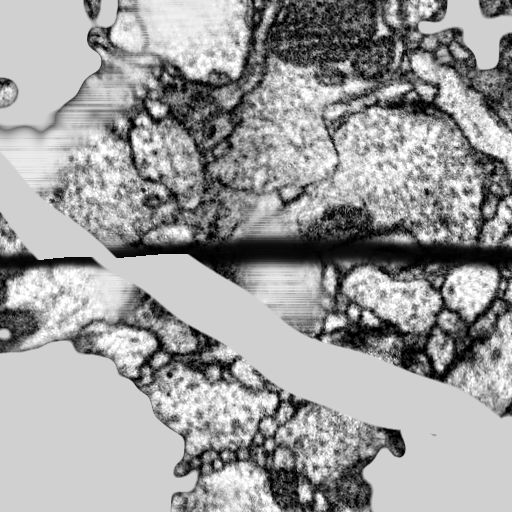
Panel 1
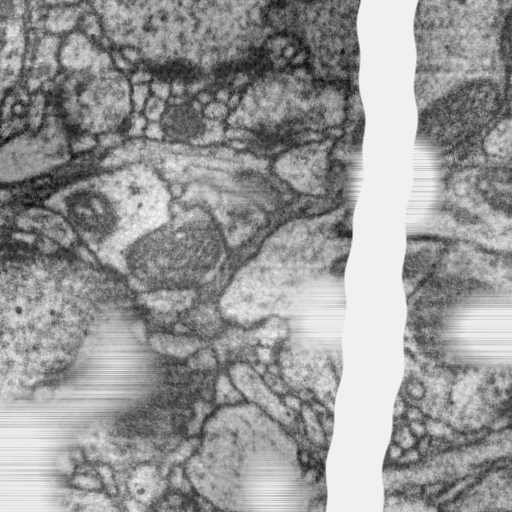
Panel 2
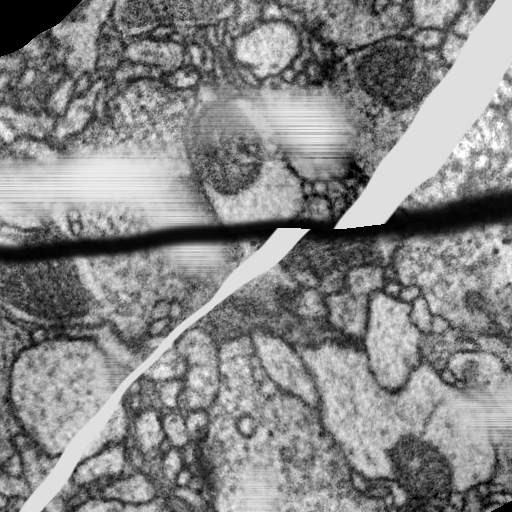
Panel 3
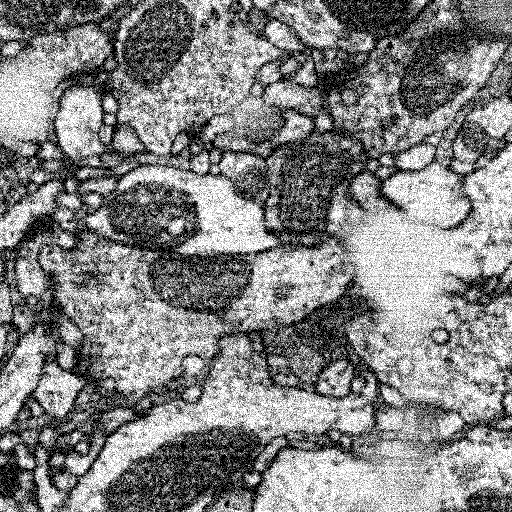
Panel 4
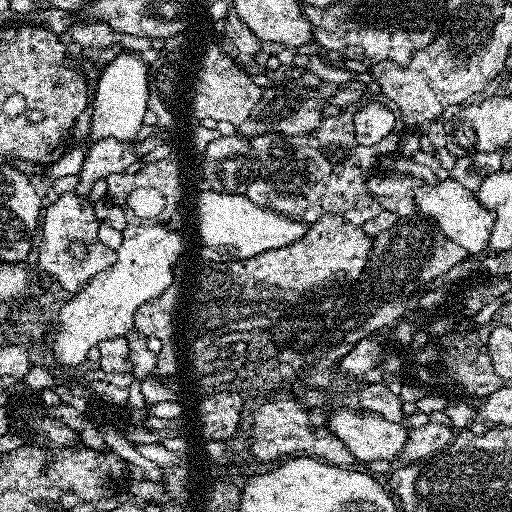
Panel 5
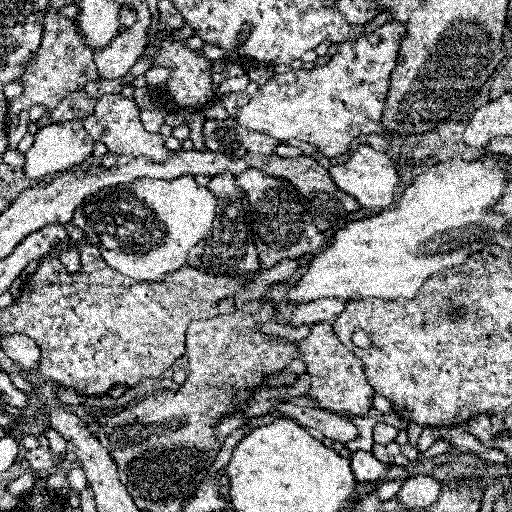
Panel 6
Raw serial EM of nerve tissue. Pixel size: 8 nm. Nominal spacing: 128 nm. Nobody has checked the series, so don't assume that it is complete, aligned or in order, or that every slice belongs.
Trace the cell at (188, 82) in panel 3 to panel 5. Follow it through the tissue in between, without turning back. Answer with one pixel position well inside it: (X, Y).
(113, 238)

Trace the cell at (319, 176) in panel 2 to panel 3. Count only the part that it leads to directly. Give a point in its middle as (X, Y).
(392, 345)

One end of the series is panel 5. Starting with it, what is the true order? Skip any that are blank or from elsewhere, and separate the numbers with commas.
5, 4, 3, 1, 6, 2

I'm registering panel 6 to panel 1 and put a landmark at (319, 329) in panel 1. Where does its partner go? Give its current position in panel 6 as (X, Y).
(220, 130)

